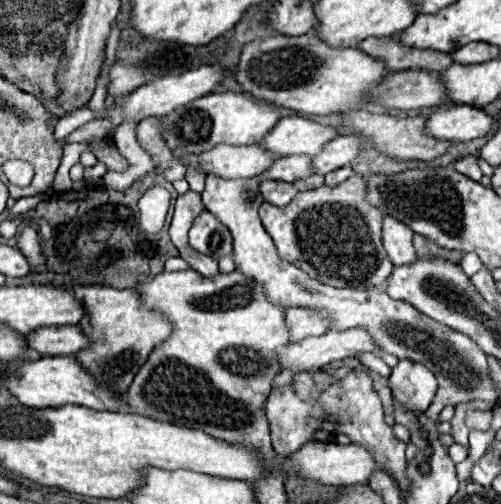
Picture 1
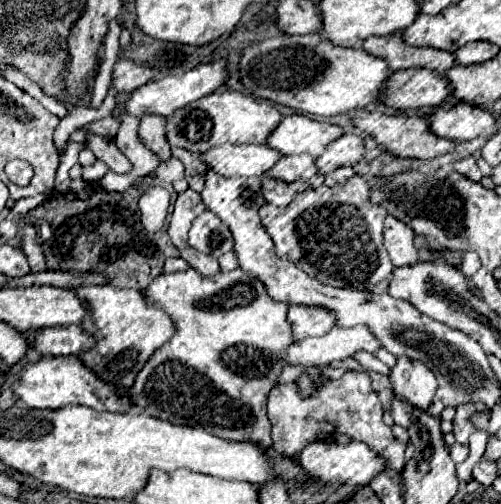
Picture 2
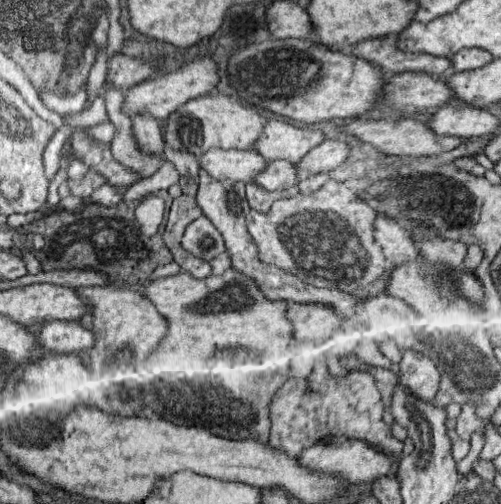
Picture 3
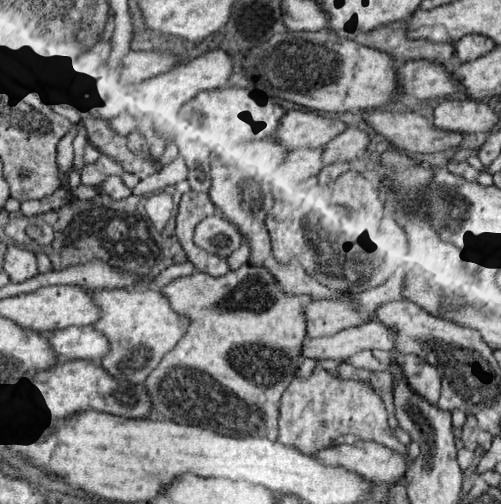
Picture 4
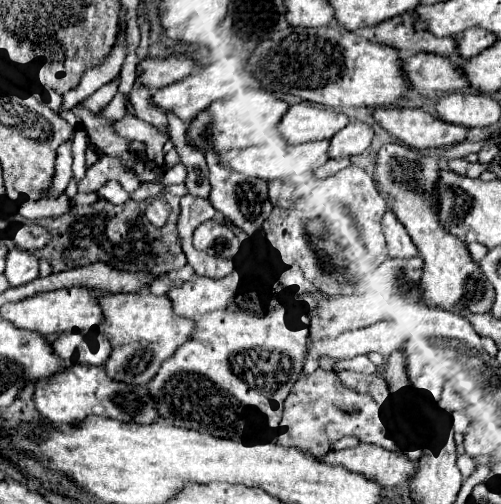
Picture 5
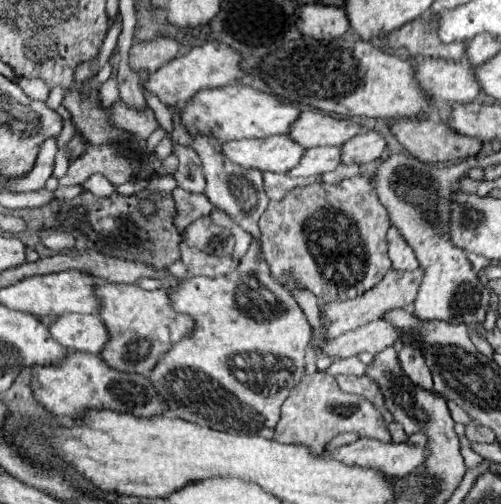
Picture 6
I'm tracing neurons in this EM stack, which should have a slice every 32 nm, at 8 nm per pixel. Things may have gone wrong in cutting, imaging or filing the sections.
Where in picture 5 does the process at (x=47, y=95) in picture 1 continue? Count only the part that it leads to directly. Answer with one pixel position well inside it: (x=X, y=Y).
(x=51, y=16)

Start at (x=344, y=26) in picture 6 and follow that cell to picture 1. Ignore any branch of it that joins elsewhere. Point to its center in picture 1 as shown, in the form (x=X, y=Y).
(x=292, y=16)

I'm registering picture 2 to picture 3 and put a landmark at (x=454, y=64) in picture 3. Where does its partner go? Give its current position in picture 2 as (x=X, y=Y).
(x=460, y=57)

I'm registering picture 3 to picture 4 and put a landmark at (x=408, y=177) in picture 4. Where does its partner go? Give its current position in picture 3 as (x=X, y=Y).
(x=408, y=178)

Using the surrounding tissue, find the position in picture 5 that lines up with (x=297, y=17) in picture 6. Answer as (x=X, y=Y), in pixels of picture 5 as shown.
(x=287, y=7)

